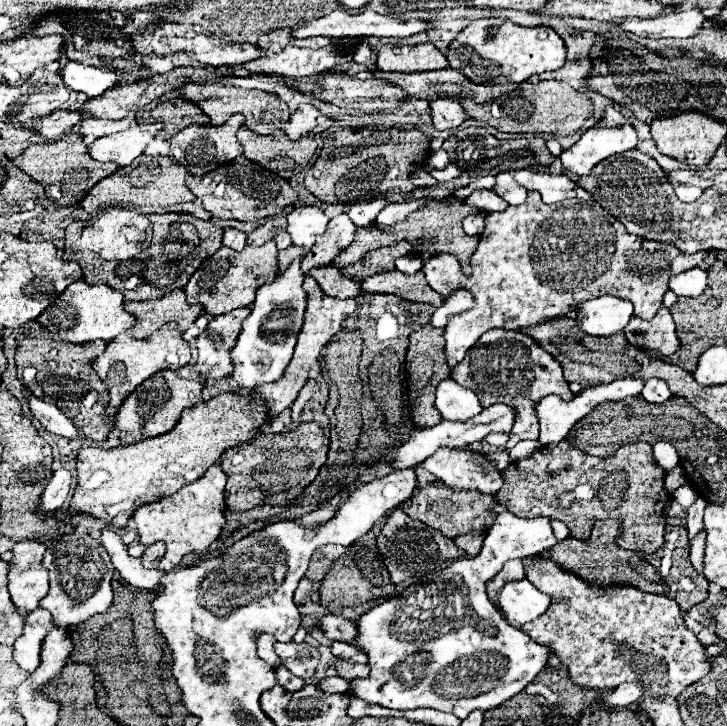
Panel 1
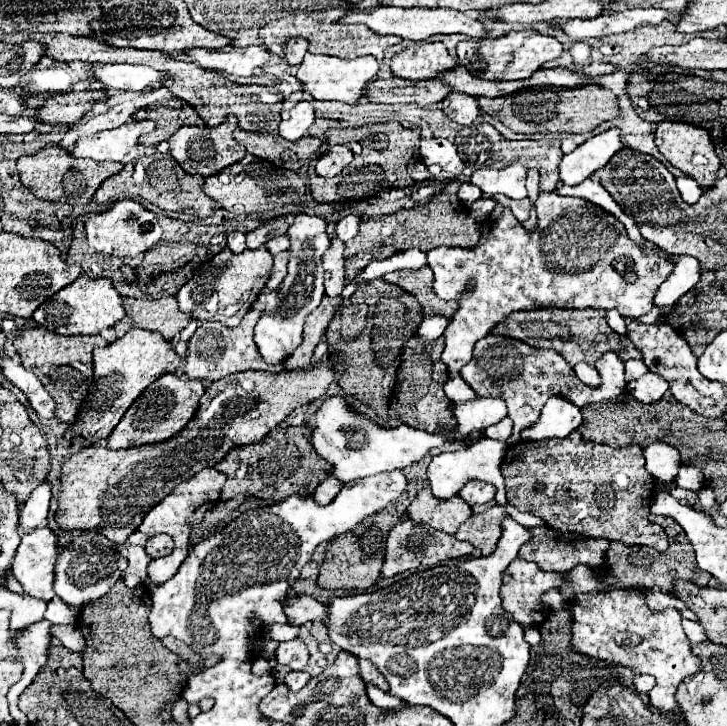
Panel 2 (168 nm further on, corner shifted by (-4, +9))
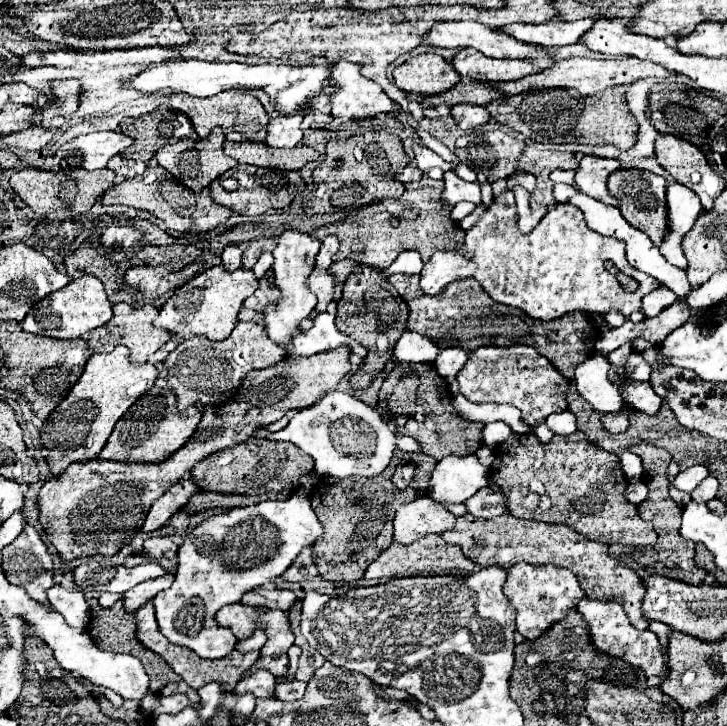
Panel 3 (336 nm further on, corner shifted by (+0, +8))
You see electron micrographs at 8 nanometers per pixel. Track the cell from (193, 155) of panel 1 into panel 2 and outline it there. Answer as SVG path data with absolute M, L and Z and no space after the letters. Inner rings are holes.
M229 115L221 125L217 127L195 127L195 125L183 125L169 137L169 153L173 159L185 169L185 173L199 173L201 177L209 177L213 173L219 173L223 167L237 163L247 153L241 143L233 139L233 131L237 127L235 115Z

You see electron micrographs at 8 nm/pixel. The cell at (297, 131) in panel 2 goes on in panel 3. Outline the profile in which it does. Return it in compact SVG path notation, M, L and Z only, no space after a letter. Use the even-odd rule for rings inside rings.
M275 116L267 124L267 138L265 144L271 148L293 148L301 142L303 116Z

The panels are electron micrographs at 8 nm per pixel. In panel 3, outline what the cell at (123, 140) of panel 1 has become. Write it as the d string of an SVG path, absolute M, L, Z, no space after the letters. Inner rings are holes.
M95 132L87 136L77 136L75 140L63 144L53 156L51 170L65 170L65 168L85 168L97 170L105 168L109 158L129 148L133 142L129 136L117 132Z

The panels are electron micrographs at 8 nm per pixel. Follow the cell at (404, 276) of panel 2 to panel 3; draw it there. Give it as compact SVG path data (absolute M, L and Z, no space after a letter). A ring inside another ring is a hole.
M395 274L389 278L389 282L409 306L407 330L419 332L421 336L431 338L439 348L455 346L455 348L463 348L471 352L479 346L527 344L527 346L537 348L537 352L545 356L567 380L573 380L575 366L589 358L589 332L591 332L591 344L595 344L595 340L599 338L599 328L593 326L593 322L589 322L587 314L573 312L573 314L561 316L561 320L551 320L551 322L539 320L537 322L525 316L519 308L509 308L509 306L503 306L491 300L489 294L475 280L453 282L447 286L447 290L435 296L429 296L419 288L419 276ZM455 330L457 332L463 330L461 340L445 338L447 332L455 332Z

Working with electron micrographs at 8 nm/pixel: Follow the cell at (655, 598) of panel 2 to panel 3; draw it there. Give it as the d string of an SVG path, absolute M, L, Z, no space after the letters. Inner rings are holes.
M463 514L463 516L457 516L455 526L451 530L445 530L441 536L445 542L459 546L465 558L479 564L481 568L499 566L507 570L517 562L527 562L533 566L555 564L561 568L569 568L577 576L581 588L585 590L585 596L589 596L591 600L621 596L625 600L623 604L625 614L629 620L633 620L633 626L637 630L645 630L649 626L649 620L641 616L641 596L645 596L641 578L629 566L621 566L615 558L611 558L607 552L609 548L607 544L593 542L565 524L519 520L515 516L497 516L493 520L477 520L471 514Z

